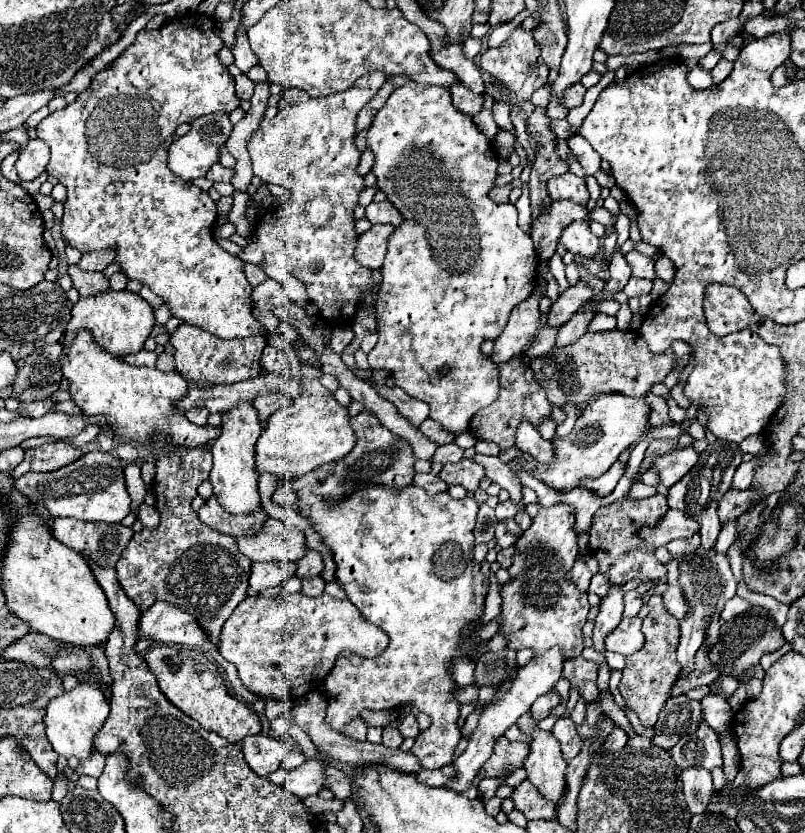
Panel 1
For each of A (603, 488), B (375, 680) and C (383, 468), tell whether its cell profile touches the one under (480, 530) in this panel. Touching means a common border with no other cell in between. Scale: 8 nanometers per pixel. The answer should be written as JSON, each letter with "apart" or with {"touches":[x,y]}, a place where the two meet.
{"A":"apart","B":{"touches":[474,525]},"C":"apart"}

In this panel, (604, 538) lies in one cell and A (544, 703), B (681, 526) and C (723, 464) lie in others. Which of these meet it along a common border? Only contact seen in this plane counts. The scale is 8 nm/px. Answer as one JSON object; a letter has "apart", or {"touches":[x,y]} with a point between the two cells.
{"A":"apart","B":{"touches":[650,526]},"C":{"touches":[667,502]}}

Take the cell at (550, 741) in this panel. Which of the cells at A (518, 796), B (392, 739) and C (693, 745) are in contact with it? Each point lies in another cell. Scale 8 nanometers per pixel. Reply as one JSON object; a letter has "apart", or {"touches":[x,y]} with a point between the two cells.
{"A":{"touches":[539,793]},"B":"apart","C":"apart"}

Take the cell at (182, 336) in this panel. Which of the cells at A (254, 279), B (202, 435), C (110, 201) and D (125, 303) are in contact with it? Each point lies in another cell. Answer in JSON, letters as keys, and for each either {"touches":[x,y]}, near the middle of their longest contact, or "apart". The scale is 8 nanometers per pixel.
{"A":"apart","B":{"touches":[182,376]},"C":{"touches":[219,336]},"D":"apart"}

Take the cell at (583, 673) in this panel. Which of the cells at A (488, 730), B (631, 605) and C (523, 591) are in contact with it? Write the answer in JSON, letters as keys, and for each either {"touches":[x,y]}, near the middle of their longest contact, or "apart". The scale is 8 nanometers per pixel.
{"A":{"touches":[562,668]},"B":"apart","C":{"touches":[572,657]}}

